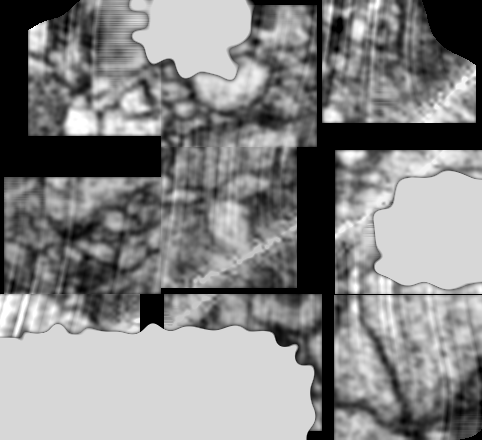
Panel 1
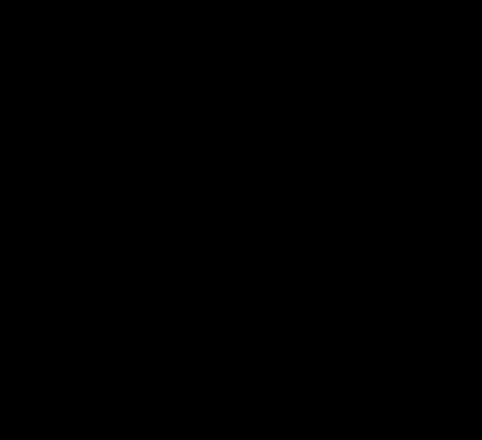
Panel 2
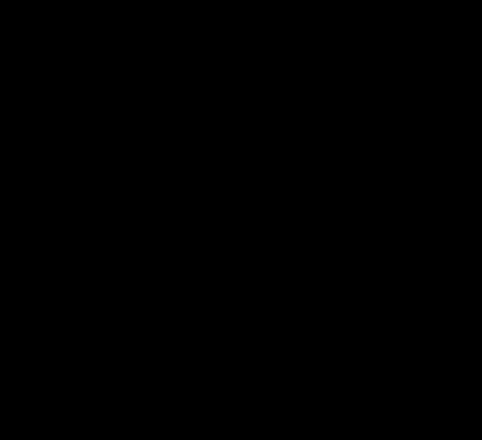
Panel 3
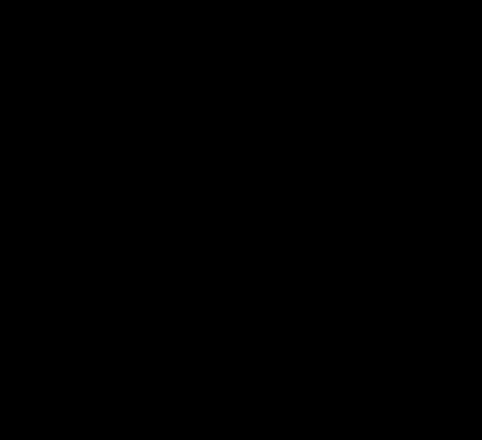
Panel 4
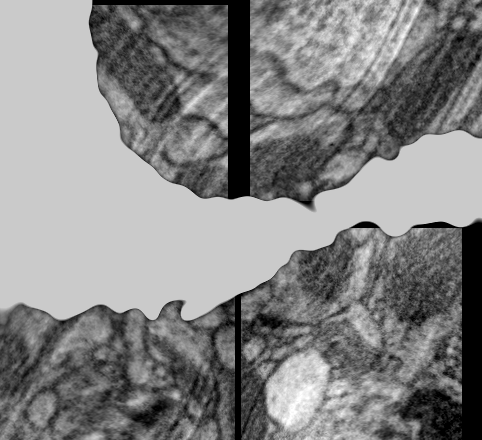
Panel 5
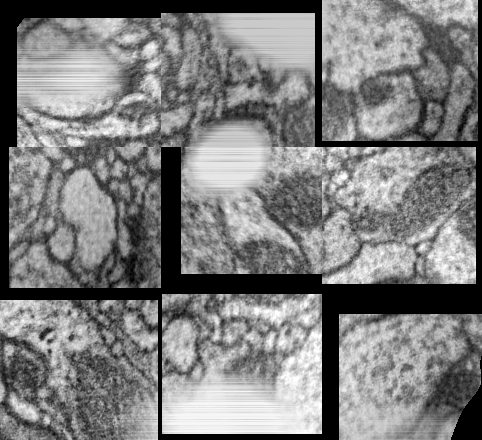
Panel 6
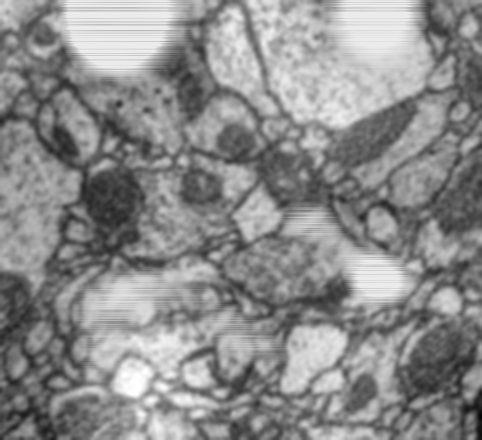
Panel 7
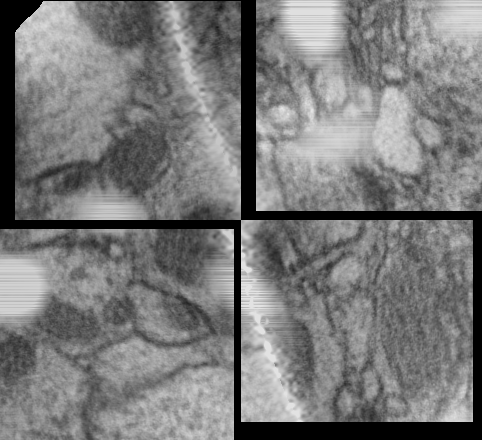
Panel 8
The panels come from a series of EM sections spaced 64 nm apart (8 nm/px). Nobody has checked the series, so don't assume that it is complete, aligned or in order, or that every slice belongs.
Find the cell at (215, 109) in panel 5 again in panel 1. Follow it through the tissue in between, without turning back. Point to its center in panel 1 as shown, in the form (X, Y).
(356, 368)

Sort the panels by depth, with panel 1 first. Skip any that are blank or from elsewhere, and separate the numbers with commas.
1, 7, 8, 6, 5

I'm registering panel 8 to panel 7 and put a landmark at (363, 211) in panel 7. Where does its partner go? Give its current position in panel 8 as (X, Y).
(327, 273)

